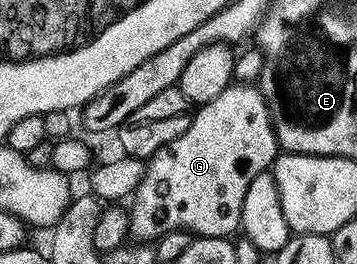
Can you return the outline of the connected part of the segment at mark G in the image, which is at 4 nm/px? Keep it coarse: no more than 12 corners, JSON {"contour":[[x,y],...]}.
{"contour":[[255,85],[226,87],[146,160],[130,238],[240,230],[280,154]]}

